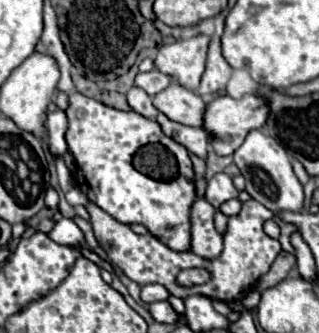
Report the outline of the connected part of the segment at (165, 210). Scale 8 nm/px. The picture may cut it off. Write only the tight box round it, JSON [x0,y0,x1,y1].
[68,93,196,251]

